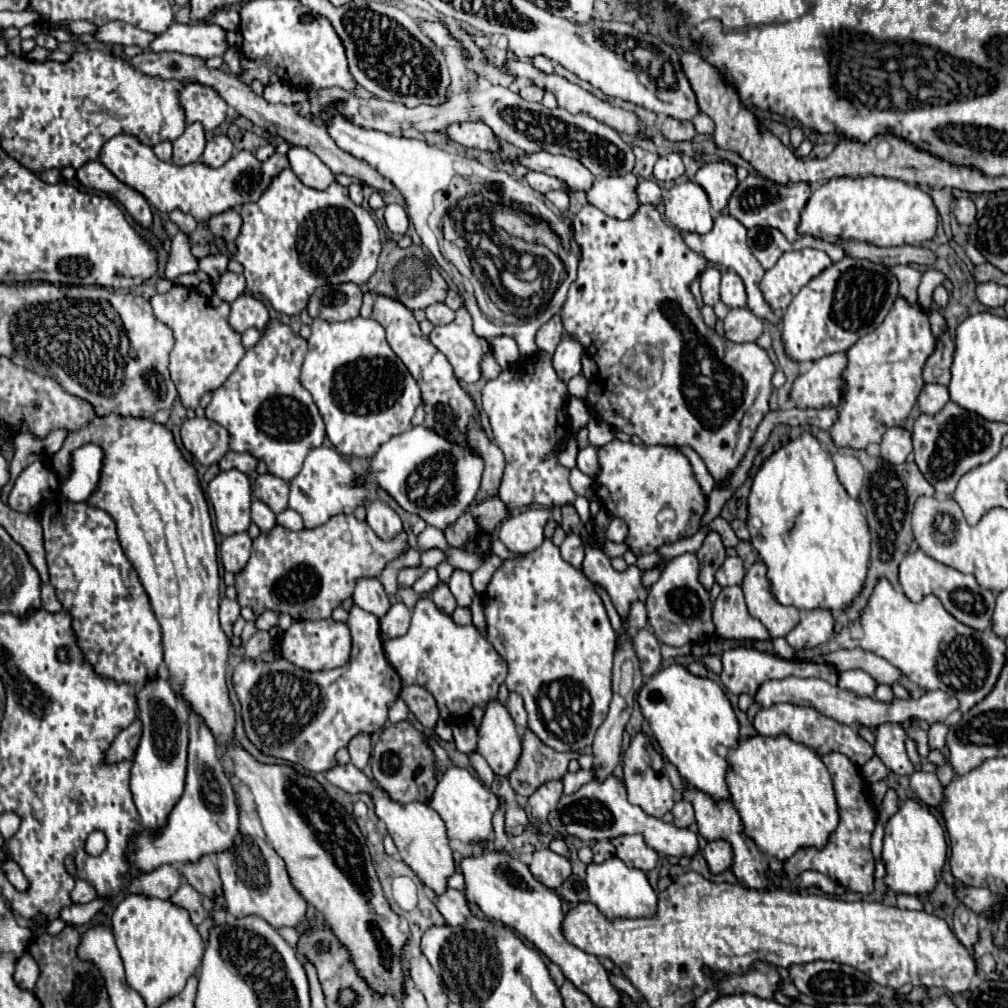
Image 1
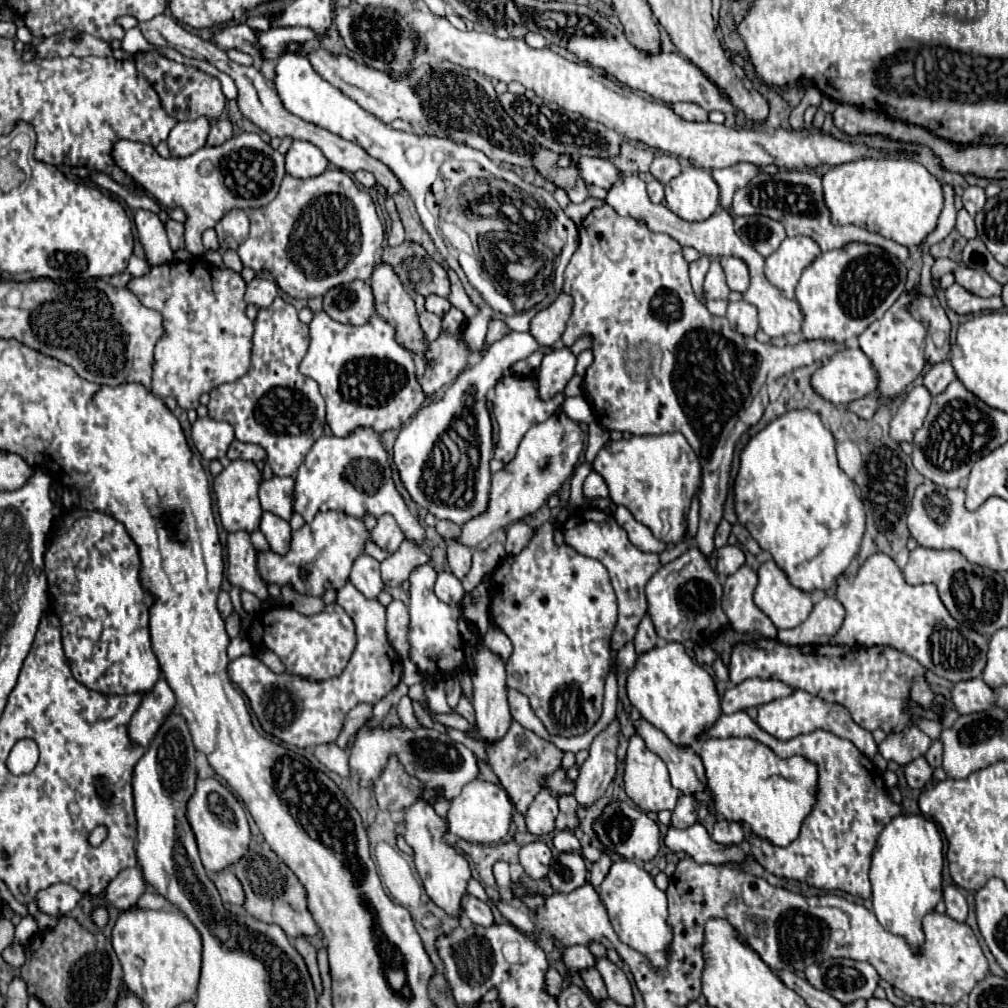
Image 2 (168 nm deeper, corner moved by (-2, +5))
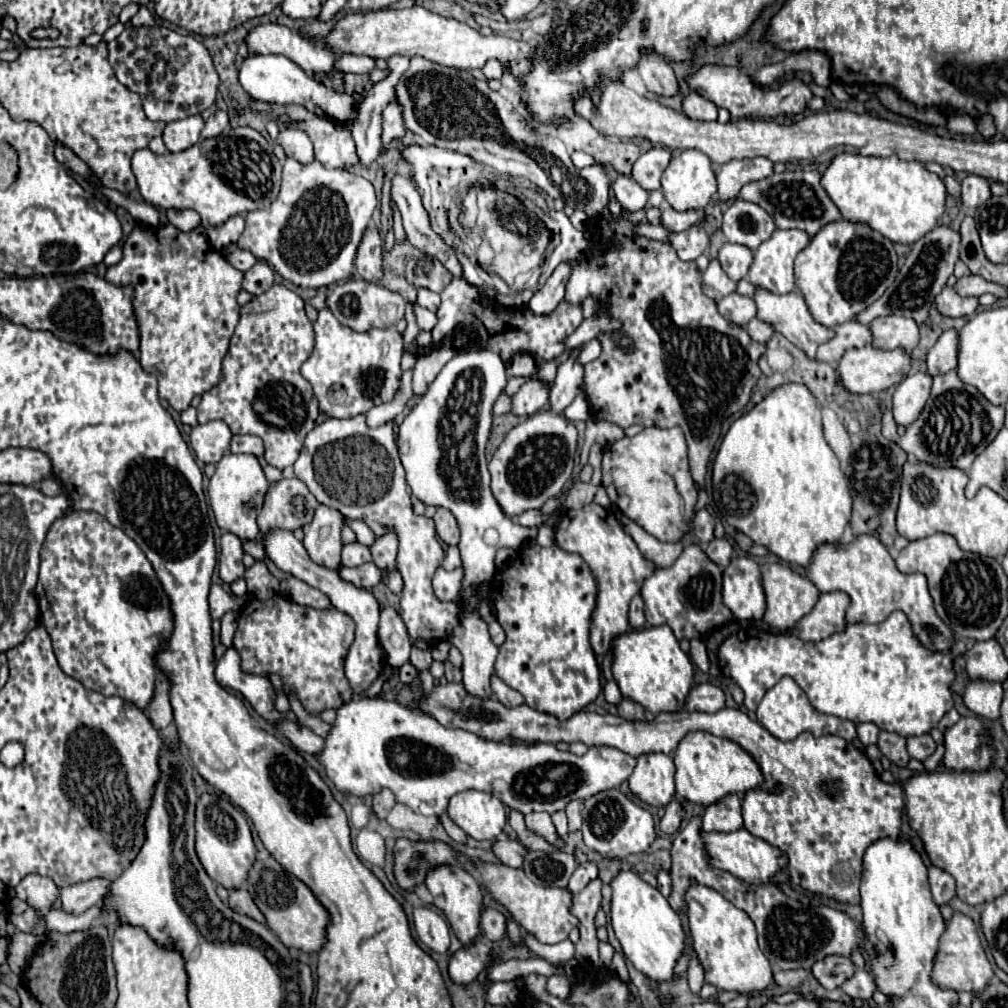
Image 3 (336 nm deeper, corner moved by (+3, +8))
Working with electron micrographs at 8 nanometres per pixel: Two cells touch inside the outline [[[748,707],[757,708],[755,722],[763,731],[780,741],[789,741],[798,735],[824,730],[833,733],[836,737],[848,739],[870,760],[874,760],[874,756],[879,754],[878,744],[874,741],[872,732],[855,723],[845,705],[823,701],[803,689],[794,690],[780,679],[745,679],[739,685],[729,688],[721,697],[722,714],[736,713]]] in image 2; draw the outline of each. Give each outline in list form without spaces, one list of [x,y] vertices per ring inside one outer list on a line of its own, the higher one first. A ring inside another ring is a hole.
[[[750,678],[732,686],[721,697],[722,714],[732,714],[748,707],[760,707],[774,699],[792,695],[794,689],[780,679]]]
[[[795,689],[792,695],[774,699],[770,703],[760,705],[757,710],[755,722],[763,731],[780,741],[789,741],[798,735],[824,730],[833,733],[836,737],[848,739],[870,760],[874,760],[874,756],[879,754],[878,744],[874,741],[872,732],[855,723],[845,705],[823,701],[803,689]]]

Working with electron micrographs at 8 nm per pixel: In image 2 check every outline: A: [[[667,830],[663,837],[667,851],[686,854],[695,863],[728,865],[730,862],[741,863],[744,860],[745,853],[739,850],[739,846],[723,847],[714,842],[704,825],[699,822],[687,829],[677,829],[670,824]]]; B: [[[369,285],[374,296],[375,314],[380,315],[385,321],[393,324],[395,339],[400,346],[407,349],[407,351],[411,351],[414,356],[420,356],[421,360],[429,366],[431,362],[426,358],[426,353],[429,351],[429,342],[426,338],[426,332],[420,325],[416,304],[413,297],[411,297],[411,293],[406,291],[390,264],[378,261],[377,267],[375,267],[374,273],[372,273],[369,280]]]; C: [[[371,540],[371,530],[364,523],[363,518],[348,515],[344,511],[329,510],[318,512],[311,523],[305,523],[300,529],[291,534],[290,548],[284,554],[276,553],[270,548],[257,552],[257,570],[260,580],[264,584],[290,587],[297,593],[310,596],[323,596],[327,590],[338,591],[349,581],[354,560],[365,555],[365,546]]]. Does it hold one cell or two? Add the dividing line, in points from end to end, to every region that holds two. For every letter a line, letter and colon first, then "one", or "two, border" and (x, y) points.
A: one
B: one
C: one

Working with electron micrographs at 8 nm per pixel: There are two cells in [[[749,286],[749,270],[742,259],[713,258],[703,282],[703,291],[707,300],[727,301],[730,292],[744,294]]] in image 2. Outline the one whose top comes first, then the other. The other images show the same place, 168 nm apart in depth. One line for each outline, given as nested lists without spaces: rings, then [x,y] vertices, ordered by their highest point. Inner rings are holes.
[[[728,257],[721,259],[721,264],[730,291],[744,294],[750,286],[750,274],[746,263],[742,259]]]
[[[713,258],[711,260],[708,272],[703,282],[703,291],[705,299],[727,301],[731,292],[728,288],[726,276],[721,264],[721,259]]]

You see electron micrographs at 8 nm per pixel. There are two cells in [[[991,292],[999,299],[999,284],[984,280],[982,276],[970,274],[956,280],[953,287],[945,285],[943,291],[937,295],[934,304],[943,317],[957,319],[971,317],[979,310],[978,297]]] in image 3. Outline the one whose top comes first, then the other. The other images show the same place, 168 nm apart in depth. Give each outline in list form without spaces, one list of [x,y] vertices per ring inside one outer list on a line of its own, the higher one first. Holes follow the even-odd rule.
[[[973,274],[956,280],[953,290],[961,297],[979,297],[985,295],[985,292],[991,292],[999,299],[999,284],[994,284],[984,280],[982,276]]]
[[[945,285],[943,291],[937,295],[934,304],[943,317],[950,319],[971,317],[980,308],[978,297],[961,297],[949,285]]]

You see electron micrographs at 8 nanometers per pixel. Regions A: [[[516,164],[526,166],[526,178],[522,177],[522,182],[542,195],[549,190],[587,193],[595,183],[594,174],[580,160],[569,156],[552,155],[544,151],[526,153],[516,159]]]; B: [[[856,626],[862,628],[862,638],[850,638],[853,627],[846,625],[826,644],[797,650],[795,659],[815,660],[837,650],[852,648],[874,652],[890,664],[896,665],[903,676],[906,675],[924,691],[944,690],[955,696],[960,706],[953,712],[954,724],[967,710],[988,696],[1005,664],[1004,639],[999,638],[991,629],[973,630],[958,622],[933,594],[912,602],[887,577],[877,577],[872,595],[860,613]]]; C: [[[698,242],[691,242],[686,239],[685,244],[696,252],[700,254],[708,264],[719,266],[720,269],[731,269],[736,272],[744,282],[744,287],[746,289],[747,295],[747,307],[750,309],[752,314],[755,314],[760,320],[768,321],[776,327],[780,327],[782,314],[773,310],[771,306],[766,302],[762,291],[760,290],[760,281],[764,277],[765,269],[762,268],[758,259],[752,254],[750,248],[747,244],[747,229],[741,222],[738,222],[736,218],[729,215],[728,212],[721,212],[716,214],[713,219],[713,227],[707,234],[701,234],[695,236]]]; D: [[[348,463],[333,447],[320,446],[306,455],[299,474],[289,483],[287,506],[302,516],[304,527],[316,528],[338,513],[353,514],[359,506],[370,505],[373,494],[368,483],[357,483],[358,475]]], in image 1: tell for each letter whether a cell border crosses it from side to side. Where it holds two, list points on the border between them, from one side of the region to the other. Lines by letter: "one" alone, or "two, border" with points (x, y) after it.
A: two, border (526, 170), (536, 170), (555, 175), (570, 189)
B: one
C: one
D: one

